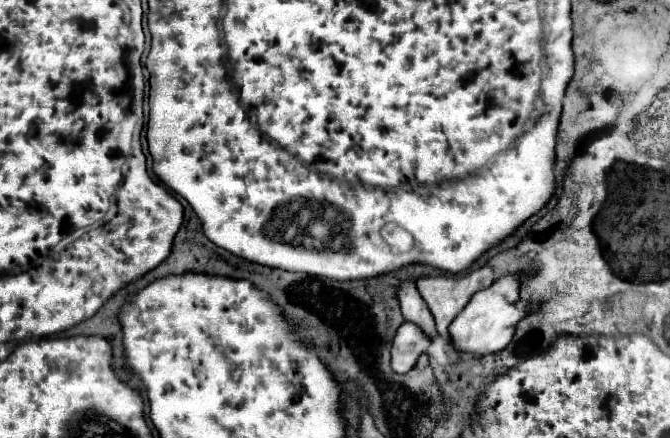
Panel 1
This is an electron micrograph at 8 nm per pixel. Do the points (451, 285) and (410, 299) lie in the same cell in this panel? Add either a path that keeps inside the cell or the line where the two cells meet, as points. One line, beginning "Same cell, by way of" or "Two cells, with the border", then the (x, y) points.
Two cells, with the border (416, 283), (417, 290), (419, 291), (421, 298), (427, 303), (427, 306), (429, 307), (431, 314), (433, 315), (439, 336)

